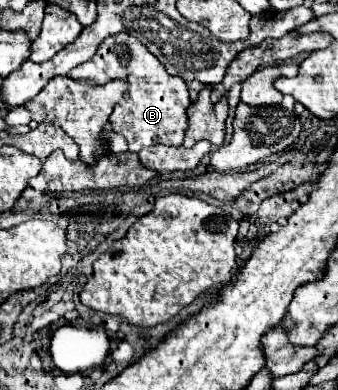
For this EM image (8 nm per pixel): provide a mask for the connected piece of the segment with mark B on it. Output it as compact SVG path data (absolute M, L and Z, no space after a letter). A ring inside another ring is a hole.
M121 32L105 38L95 56L69 72L71 78L87 78L95 84L105 84L113 78L123 78L131 84L129 88L129 102L119 102L113 108L113 130L127 140L129 152L141 152L153 144L169 144L179 146L183 144L185 130L187 130L187 106L189 106L189 88L187 84L167 74L163 64L141 44L137 38Z

